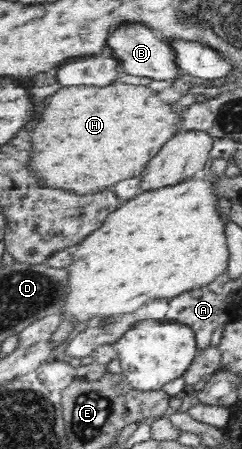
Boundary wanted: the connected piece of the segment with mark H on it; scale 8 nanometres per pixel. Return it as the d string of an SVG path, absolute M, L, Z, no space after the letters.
M114 83L106 87L93 85L62 86L48 99L40 115L40 123L32 133L34 167L46 179L49 187L64 188L77 195L89 195L111 189L122 179L136 179L143 174L144 165L160 153L183 130L183 112L164 103L158 92L144 85Z

